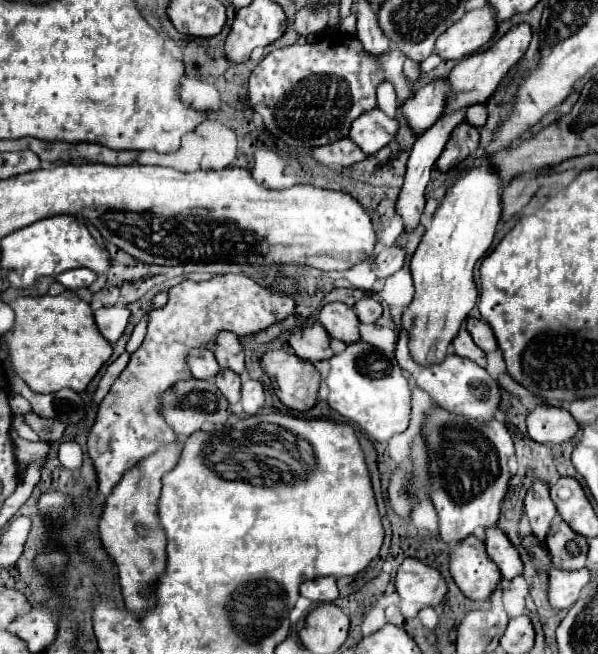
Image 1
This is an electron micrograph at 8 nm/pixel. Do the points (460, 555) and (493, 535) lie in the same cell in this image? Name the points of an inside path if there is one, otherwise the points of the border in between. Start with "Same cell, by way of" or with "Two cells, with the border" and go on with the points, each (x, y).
Two cells, with the border (482, 536), (487, 554), (499, 567), (503, 582)

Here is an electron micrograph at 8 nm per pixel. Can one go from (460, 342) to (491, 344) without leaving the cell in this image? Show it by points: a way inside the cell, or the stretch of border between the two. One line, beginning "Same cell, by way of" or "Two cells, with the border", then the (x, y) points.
Two cells, with the border (465, 324), (466, 329), (469, 331), (471, 338), (475, 341), (475, 344), (481, 350), (483, 350), (483, 352), (485, 352), (486, 355)

